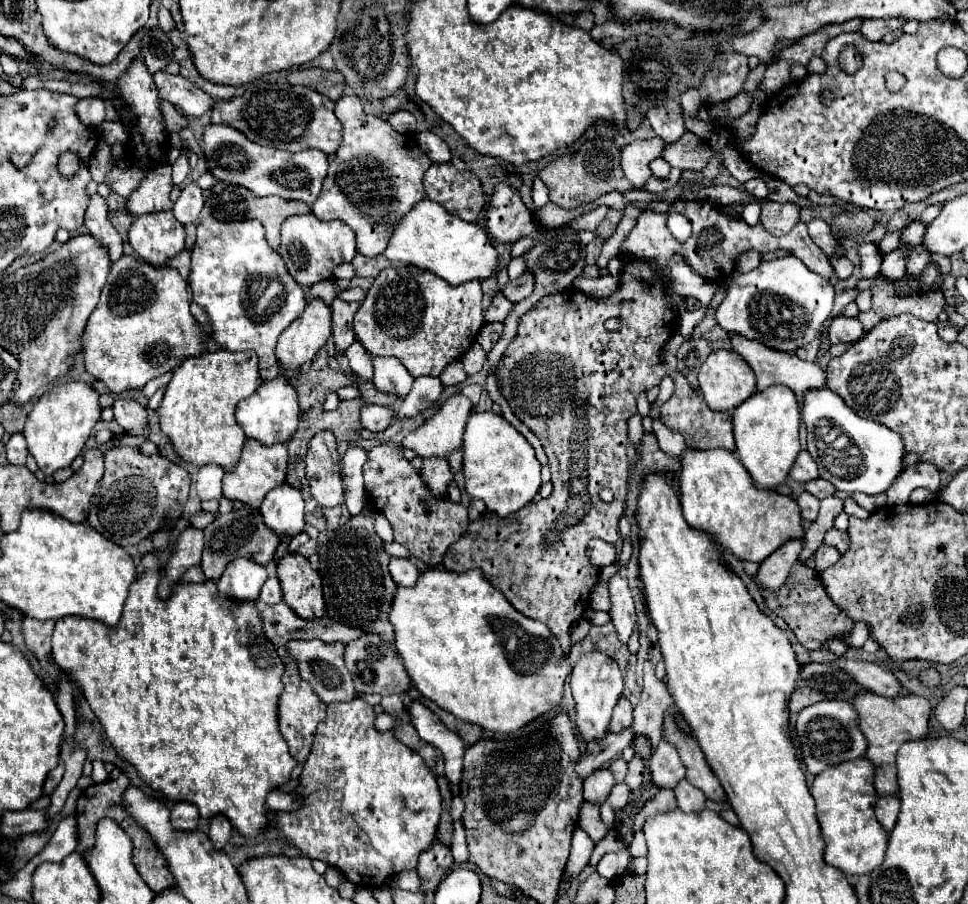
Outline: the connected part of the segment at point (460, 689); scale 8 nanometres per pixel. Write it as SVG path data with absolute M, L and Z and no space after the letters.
M438 567L420 571L414 587L396 587L390 623L396 633L396 651L416 689L462 721L510 733L560 705L570 665L568 659L562 659L558 639L544 623L518 613L480 571L456 573Z

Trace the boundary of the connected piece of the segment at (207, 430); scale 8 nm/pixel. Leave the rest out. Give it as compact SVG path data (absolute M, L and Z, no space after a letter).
M214 351L186 359L176 367L170 383L166 385L164 399L158 407L160 429L174 443L184 461L190 461L196 467L218 463L230 471L246 441L240 423L236 423L236 405L240 399L252 395L258 383L258 359L252 351Z

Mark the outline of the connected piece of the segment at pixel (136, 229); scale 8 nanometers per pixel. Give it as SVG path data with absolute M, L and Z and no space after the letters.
M172 211L148 213L148 215L136 217L136 219L132 221L130 231L128 231L128 241L130 241L132 249L134 249L146 263L162 267L170 257L174 257L176 253L182 251L182 247L184 247L184 225L174 219Z

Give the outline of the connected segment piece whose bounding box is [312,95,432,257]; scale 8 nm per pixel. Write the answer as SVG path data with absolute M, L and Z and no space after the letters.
M356 95L336 101L336 117L344 127L344 139L312 213L322 221L344 221L356 233L358 253L376 257L386 249L396 221L426 197L422 177L432 161L410 135L394 131L386 119L366 115Z

